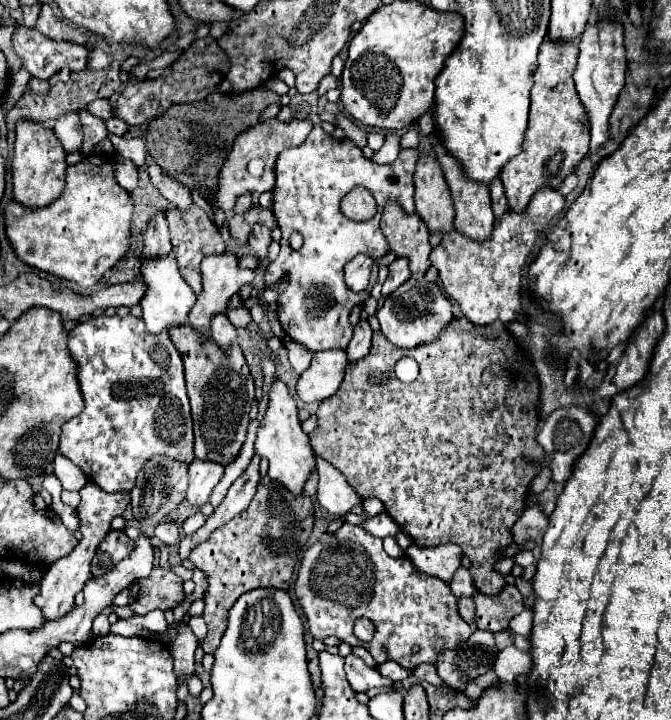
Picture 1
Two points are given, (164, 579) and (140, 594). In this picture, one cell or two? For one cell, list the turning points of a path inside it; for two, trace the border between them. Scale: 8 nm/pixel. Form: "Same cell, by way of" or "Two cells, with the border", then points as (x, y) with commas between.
Same cell, by way of (155, 585)

